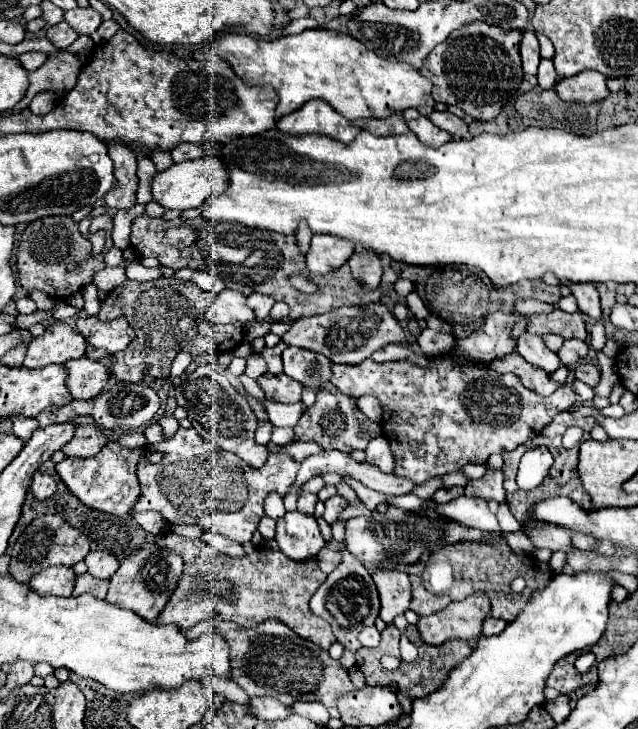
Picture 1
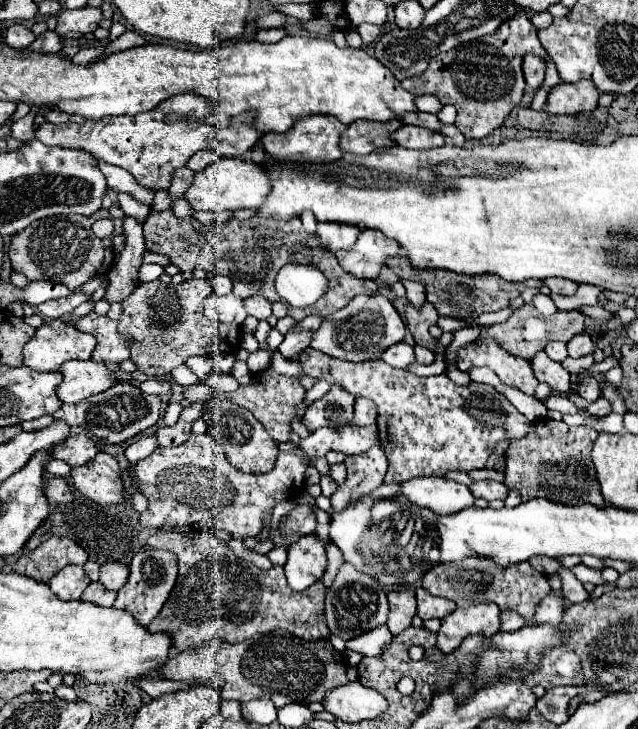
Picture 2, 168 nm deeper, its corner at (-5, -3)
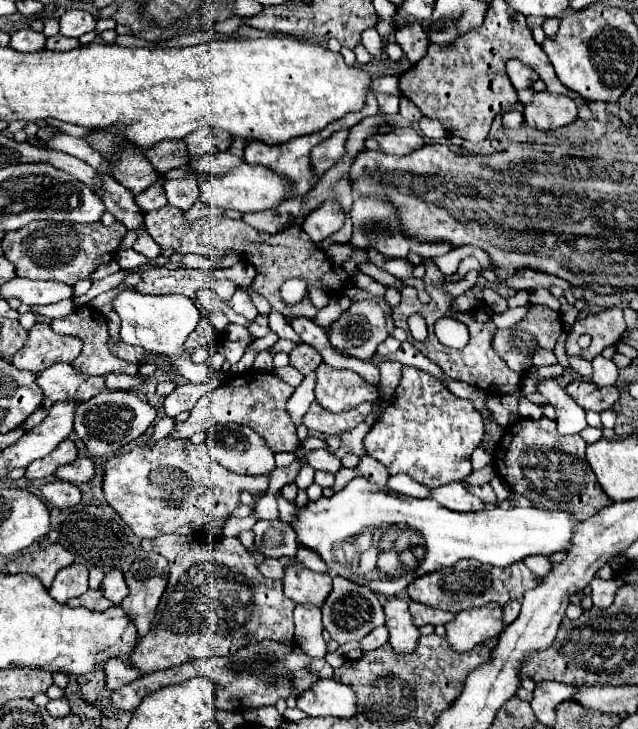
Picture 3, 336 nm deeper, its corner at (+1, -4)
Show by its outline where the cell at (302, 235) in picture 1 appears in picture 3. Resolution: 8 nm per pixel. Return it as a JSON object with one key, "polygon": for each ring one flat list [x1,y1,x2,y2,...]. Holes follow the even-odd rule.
{"polygon":[[386,75,379,77,373,80,371,91,366,99,365,108,363,108,363,110,347,114,345,118,341,118,339,122,329,124,325,130,321,130,321,132,317,132,317,134,291,138,291,140,287,140,287,142,283,142,283,144,275,144,275,146,269,146,269,144,263,144,263,142,257,142,257,140,247,142,247,146,245,146,245,162,247,162,247,164,261,164,261,166,267,166,267,168,271,168,271,170,275,170,275,172,285,174,287,178,291,178,291,180,293,180,293,190,291,190,289,198,305,196,305,194,309,192,309,180,315,176,315,174,311,172,311,166,309,166,309,152,311,152,311,148,313,148,313,146,317,146,319,142,323,142,325,138,329,138,333,132,343,130,343,128,351,128,351,126,355,126,359,120,378,114,379,106,375,96,379,92,387,92,387,88,389,88,389,91,392,91,392,93,395,93,397,96,402,95,399,88,399,78,397,76]]}

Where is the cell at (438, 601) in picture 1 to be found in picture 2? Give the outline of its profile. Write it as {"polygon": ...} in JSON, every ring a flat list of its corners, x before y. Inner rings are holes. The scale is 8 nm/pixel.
{"polygon":[[417,587,417,615,427,621,427,619,441,619,449,613,455,611,455,603,451,603,449,599,441,599,441,597,433,597,431,593,427,593,423,587]]}

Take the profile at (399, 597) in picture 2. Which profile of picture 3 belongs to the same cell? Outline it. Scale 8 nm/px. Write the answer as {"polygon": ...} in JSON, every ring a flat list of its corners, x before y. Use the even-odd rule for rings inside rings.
{"polygon":[[391,598,385,604,385,616,387,622,385,626,389,628,389,644,397,654,411,654,417,648,419,640,419,630,411,620,407,600,401,598]]}

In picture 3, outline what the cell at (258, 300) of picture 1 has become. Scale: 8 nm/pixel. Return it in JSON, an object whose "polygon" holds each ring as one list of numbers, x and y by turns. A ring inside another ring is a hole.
{"polygon":[[237,290,235,294,233,294,233,298,229,300,229,308,231,310,235,310,237,314,241,314,241,316,245,316,247,320,255,320,255,316,259,314,257,312,257,308,253,306,253,302,249,300,249,296,243,292,243,290]]}

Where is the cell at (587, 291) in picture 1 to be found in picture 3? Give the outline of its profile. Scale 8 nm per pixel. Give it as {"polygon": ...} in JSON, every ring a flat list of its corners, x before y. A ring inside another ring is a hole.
{"polygon":[[521,268,521,272,515,272,513,276,509,276,509,280,505,284,515,290,535,290,535,288,551,288,551,286,559,286,563,290,569,288,567,280,553,276,553,274,537,272,531,268]]}

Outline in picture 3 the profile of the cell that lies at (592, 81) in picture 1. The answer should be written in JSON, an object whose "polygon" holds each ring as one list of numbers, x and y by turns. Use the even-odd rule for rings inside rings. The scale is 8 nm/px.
{"polygon":[[535,92,533,100,523,104,525,124,535,130,553,130,577,120,577,106,571,98,551,92]]}

